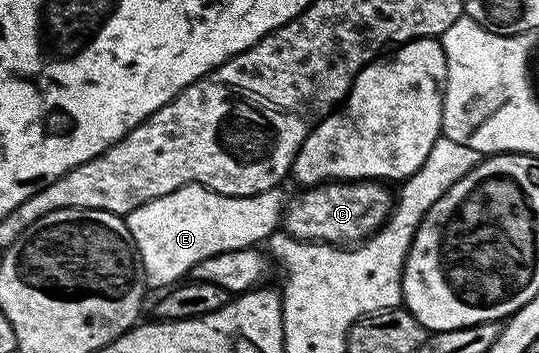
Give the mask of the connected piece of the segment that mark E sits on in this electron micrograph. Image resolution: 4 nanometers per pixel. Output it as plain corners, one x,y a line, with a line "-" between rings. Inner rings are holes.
186,184
184,188
178,188
161,198
153,198
137,206
137,210
127,213
125,219
143,263
146,287
170,289
180,283
190,273
191,268
197,266
197,262
205,262
205,258
213,258
213,254
225,254
225,250
241,250
262,245
267,237
276,232
283,219
285,199
283,200
281,193
279,188
271,188
268,192
252,196
226,196
209,190
203,184

